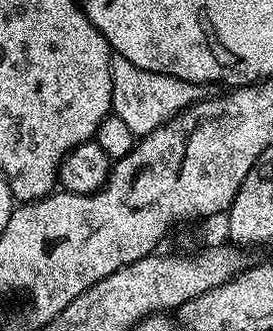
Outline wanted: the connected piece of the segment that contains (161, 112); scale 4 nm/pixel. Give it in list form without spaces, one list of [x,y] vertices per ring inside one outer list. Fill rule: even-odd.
[[[116,55],[111,59],[111,113],[123,119],[137,139],[147,136],[163,123],[170,121],[176,113],[182,113],[190,106],[206,100],[206,97],[206,86],[155,71],[143,71],[143,67],[135,67],[131,59]]]

